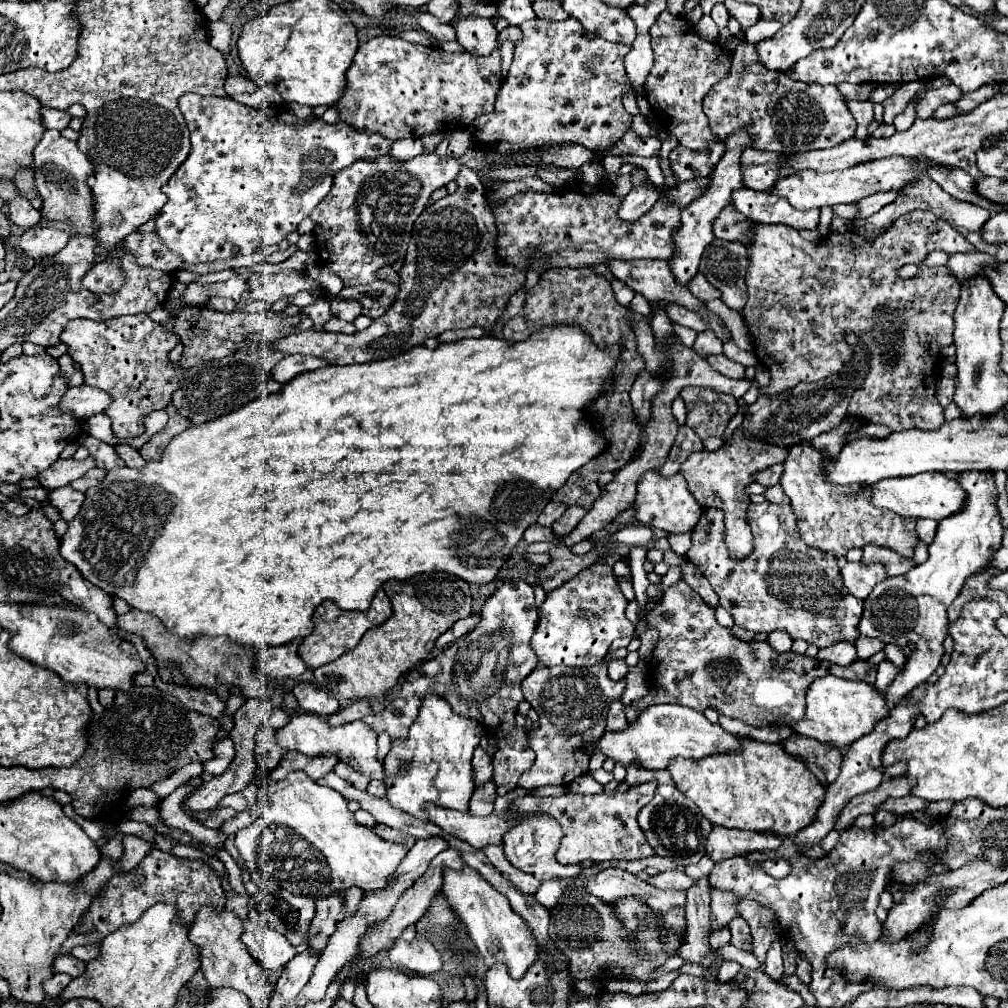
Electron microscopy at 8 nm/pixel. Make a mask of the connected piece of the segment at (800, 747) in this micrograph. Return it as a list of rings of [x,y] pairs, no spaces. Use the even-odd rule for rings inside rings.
[[[789,736],[783,740],[783,748],[791,756],[799,756],[809,764],[817,764],[825,770],[827,782],[833,782],[841,770],[841,752],[837,746],[825,746],[825,742],[817,742],[813,738]]]

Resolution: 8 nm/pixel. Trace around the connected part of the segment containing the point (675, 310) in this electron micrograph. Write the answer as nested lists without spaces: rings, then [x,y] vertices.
[[[677,304],[669,306],[669,316],[673,322],[693,328],[695,332],[709,330],[709,326],[705,326],[705,318],[701,318],[699,314],[693,314],[693,310],[685,310],[685,306],[677,306]]]

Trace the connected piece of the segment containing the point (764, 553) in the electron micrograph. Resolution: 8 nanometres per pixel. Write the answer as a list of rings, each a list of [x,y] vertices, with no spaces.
[[[771,502],[763,504],[749,504],[747,520],[753,532],[753,554],[749,554],[743,560],[735,560],[727,546],[725,546],[725,514],[721,510],[707,508],[703,510],[697,526],[691,532],[693,546],[685,554],[685,558],[695,564],[701,574],[711,582],[715,594],[719,596],[719,604],[733,614],[735,624],[753,630],[753,632],[773,632],[783,630],[793,640],[801,638],[809,644],[815,644],[817,648],[831,646],[839,640],[853,642],[857,632],[857,624],[863,612],[863,602],[859,598],[853,598],[849,590],[845,590],[845,584],[841,582],[841,572],[837,566],[837,558],[833,554],[815,550],[803,542],[797,530],[797,516],[793,514],[793,508],[789,504],[775,506]]]

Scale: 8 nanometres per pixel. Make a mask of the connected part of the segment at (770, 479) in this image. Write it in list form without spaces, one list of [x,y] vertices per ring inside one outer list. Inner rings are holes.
[[[773,464],[773,466],[769,466],[769,470],[763,470],[763,472],[755,474],[753,478],[755,478],[755,482],[757,482],[757,484],[773,486],[773,484],[777,484],[777,482],[779,482],[781,472],[783,472],[783,464]]]

